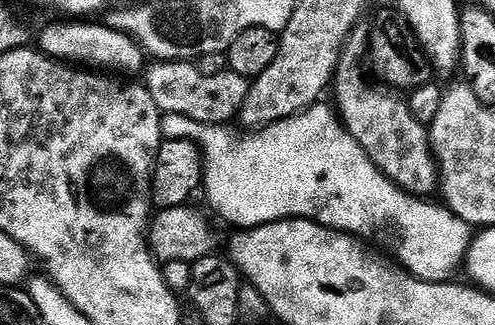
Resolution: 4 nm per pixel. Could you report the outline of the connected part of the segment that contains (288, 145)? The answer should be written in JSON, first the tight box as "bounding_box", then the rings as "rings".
{"bounding_box":[161,103,475,285],"rings":[[[318,103],[312,105],[310,109],[304,109],[302,113],[296,113],[294,117],[283,119],[274,125],[266,125],[264,129],[258,129],[250,132],[249,137],[240,137],[229,125],[204,125],[203,123],[195,123],[191,119],[187,119],[183,115],[164,114],[161,118],[161,135],[165,139],[187,139],[194,141],[201,149],[201,154],[205,156],[205,180],[203,182],[203,197],[209,200],[209,205],[226,221],[229,225],[237,225],[238,230],[244,231],[254,229],[260,225],[267,223],[275,223],[276,221],[291,221],[294,217],[299,219],[307,219],[319,223],[325,229],[338,229],[341,233],[351,233],[354,235],[365,235],[361,233],[394,233],[397,236],[397,257],[402,270],[408,272],[410,277],[418,277],[421,281],[426,281],[432,285],[443,285],[454,280],[456,273],[462,272],[465,256],[471,247],[475,236],[474,226],[467,224],[463,219],[459,219],[457,215],[446,209],[444,204],[436,203],[432,205],[432,200],[415,197],[413,194],[403,191],[391,179],[384,177],[379,171],[379,167],[375,167],[375,163],[371,163],[371,159],[363,151],[363,147],[359,147],[359,143],[355,143],[353,136],[347,132],[345,126],[341,124],[336,112],[328,104]]]}

